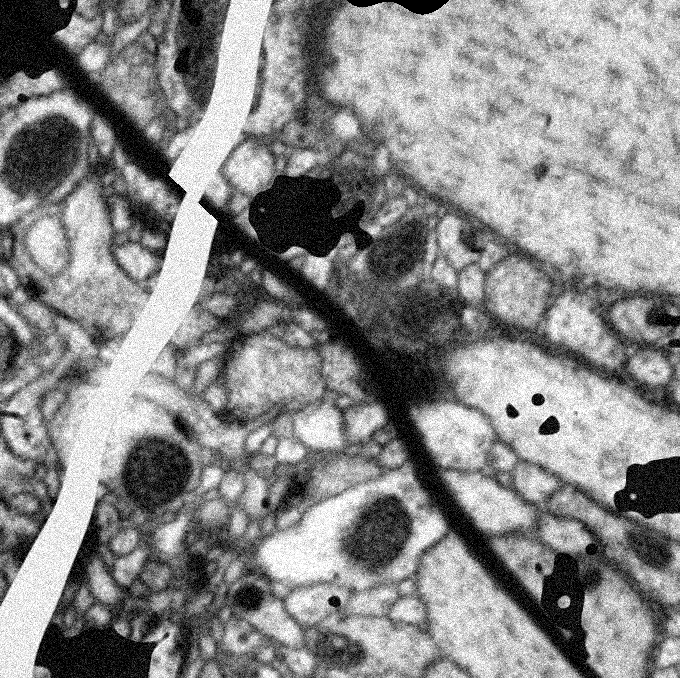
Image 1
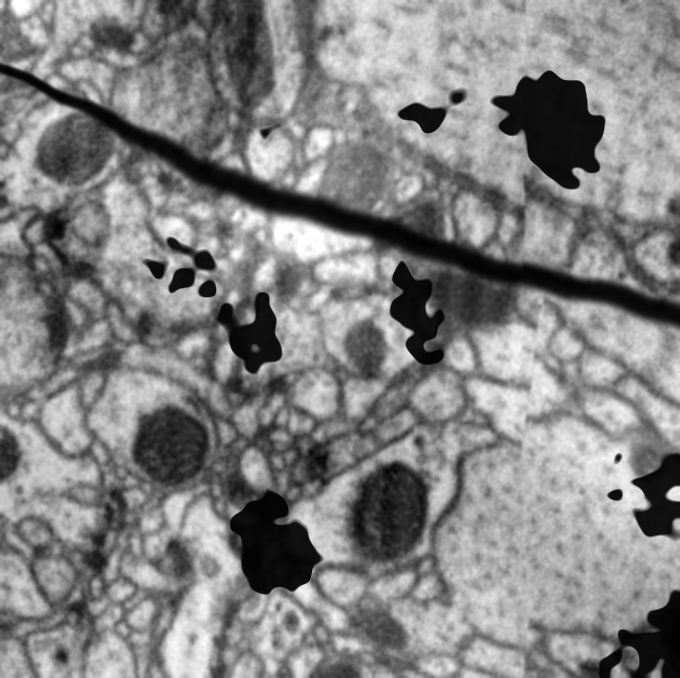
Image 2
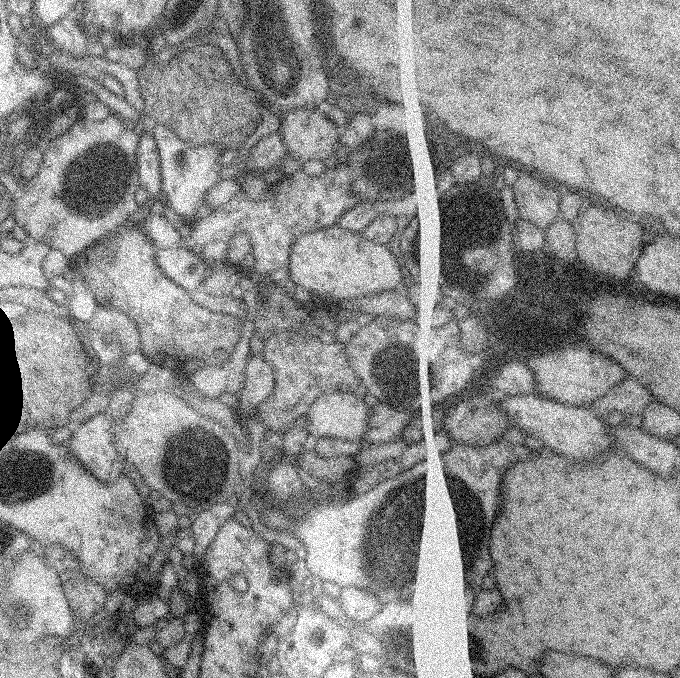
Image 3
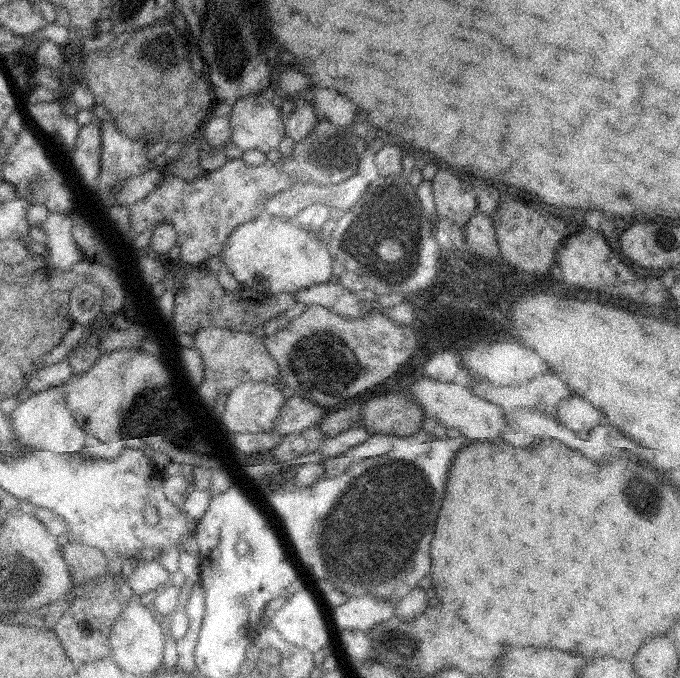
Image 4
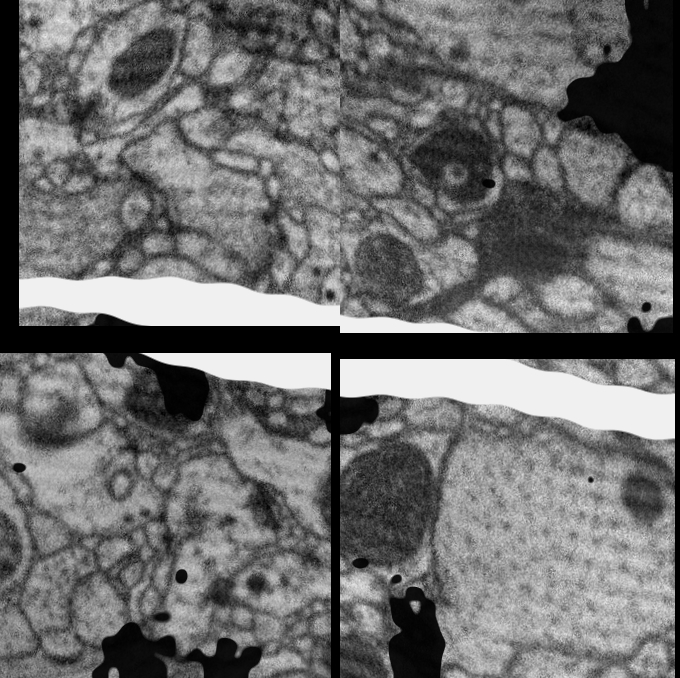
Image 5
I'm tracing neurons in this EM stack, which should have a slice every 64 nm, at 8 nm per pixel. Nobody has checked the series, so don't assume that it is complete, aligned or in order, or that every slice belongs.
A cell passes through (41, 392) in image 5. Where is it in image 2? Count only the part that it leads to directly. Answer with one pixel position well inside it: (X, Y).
(63, 418)

